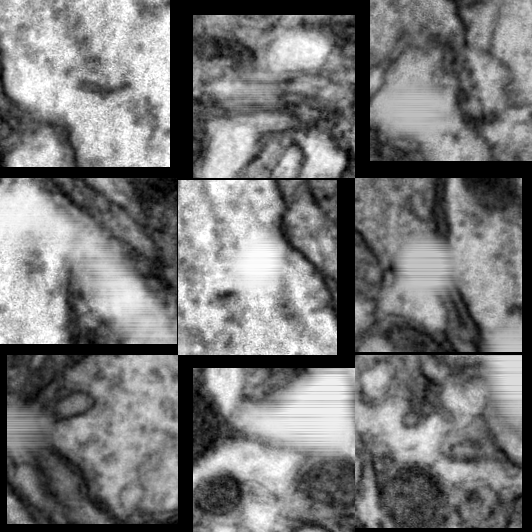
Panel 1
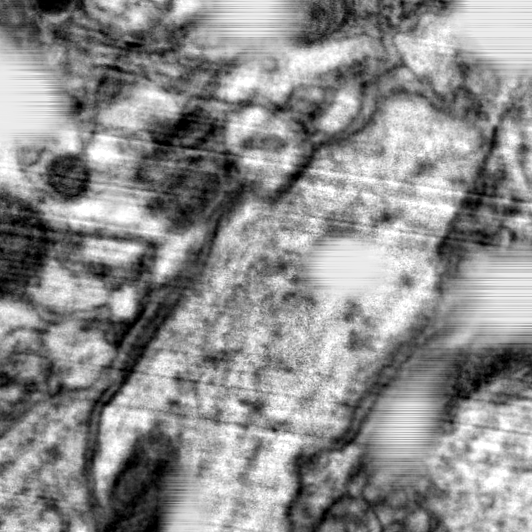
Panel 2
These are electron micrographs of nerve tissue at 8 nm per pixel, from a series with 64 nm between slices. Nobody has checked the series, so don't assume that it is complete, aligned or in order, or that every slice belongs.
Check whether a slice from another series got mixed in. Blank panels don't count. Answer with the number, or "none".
none

